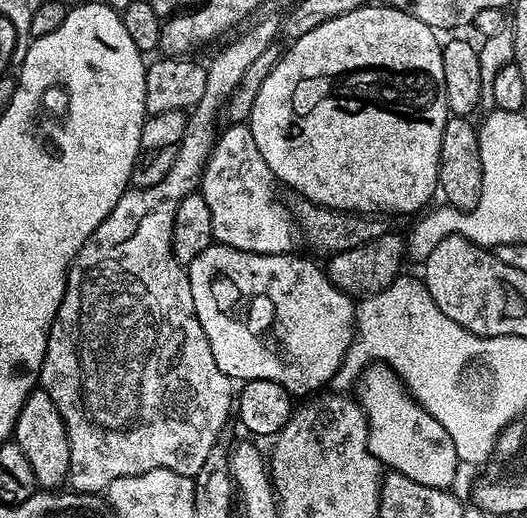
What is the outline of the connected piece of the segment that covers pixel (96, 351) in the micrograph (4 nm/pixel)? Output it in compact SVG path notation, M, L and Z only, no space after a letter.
M264 18L257 26L252 26L241 38L236 38L213 62L207 63L206 72L206 96L198 100L198 104L192 107L188 119L188 131L184 133L184 138L179 146L175 147L174 155L176 159L172 162L172 167L165 172L164 178L157 180L153 186L148 186L145 190L135 190L129 188L124 195L114 204L110 216L98 224L96 231L89 236L86 244L78 252L76 259L72 261L71 268L68 269L68 283L62 296L62 304L56 313L54 324L50 328L50 336L46 344L46 356L40 369L39 385L54 400L62 420L66 424L66 432L70 440L70 468L68 469L68 482L71 489L77 494L99 495L107 491L114 480L125 478L126 476L138 476L142 472L151 470L169 470L178 472L187 478L195 478L198 468L202 468L206 456L210 456L210 448L218 441L219 434L228 420L228 413L234 410L234 382L223 374L222 369L214 362L214 355L210 348L210 340L206 338L206 333L202 330L202 325L198 322L195 315L193 293L190 290L190 280L188 279L187 269L178 261L172 251L172 229L174 220L178 212L178 204L187 194L193 193L199 187L200 177L204 175L204 165L208 163L208 158L212 155L212 148L216 145L218 129L216 130L216 117L219 119L222 114L222 107L228 97L238 88L242 80L242 72L246 72L253 60L261 52L266 52L268 46L273 45L278 38L278 22L272 18Z

